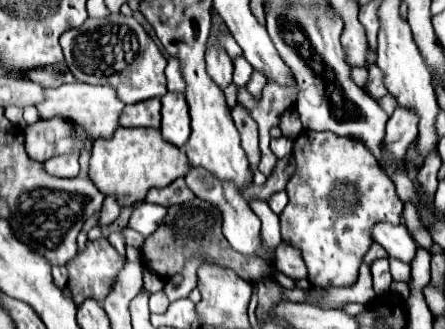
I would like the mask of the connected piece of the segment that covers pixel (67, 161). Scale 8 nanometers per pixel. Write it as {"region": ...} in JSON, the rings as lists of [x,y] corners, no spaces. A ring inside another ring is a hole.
{"region":[[[73,155],[49,159],[43,163],[43,167],[53,177],[77,177],[77,173],[79,173],[79,161]]]}

